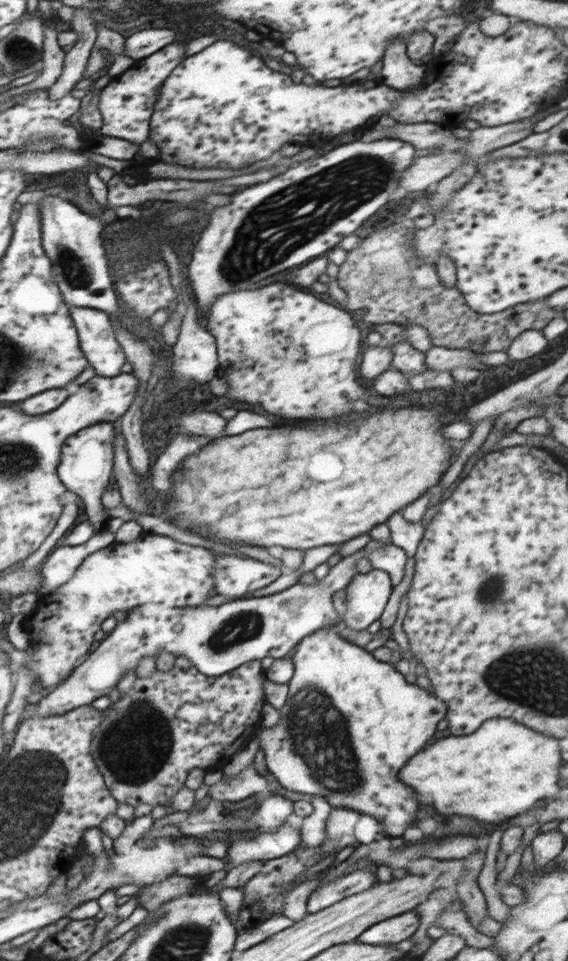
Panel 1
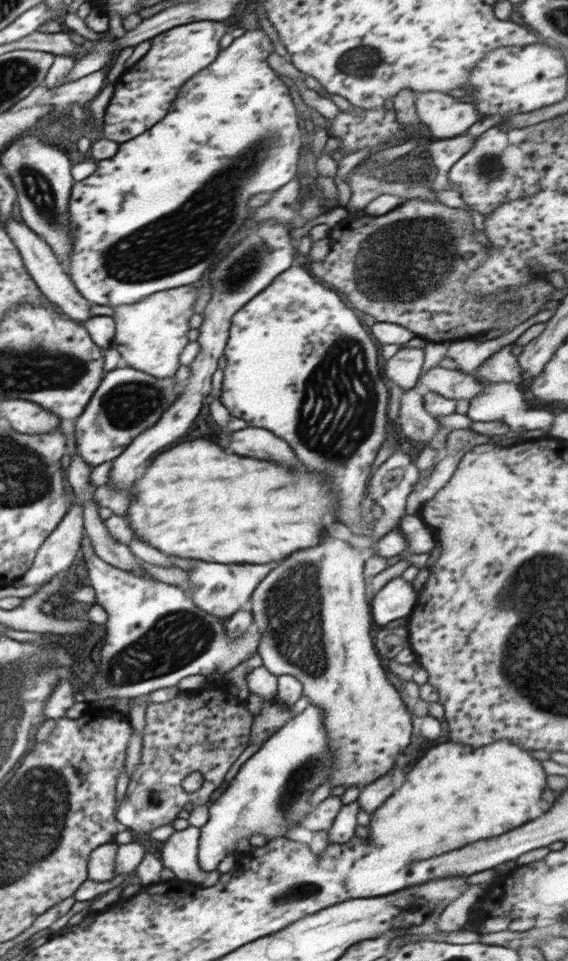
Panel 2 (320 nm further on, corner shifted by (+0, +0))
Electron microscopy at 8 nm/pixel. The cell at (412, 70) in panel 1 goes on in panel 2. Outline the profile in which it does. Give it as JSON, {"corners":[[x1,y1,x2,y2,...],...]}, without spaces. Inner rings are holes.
{"corners":[[437,90,416,92,415,108,420,120,428,125,430,136,439,139,460,136,481,118,472,104,458,102]]}

